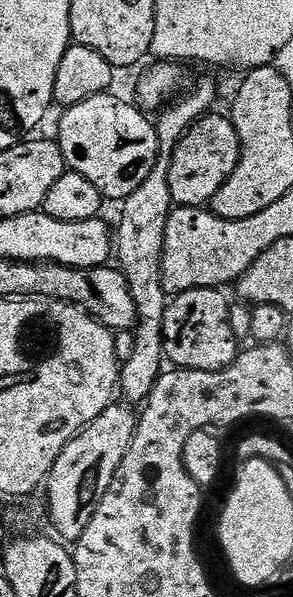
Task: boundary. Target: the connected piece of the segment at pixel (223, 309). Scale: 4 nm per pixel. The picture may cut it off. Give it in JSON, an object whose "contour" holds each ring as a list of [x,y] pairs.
{"contour":[[[199,288],[183,292],[180,296],[171,297],[162,322],[162,338],[164,339],[162,352],[167,363],[169,360],[169,365],[190,370],[202,370],[203,372],[218,372],[221,368],[230,367],[236,361],[238,339],[232,332],[232,323],[228,317],[230,300],[224,297],[224,294],[219,288]]]}

